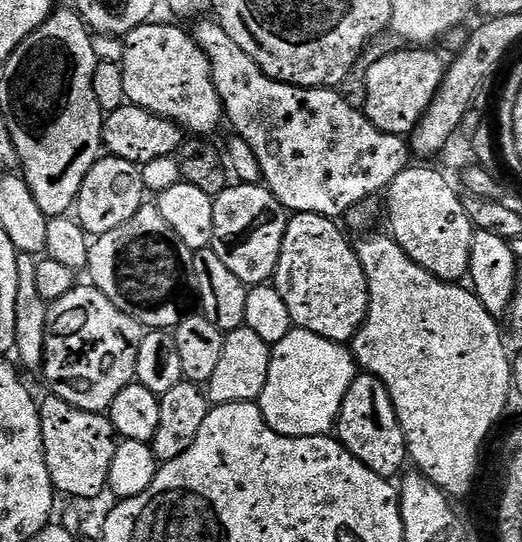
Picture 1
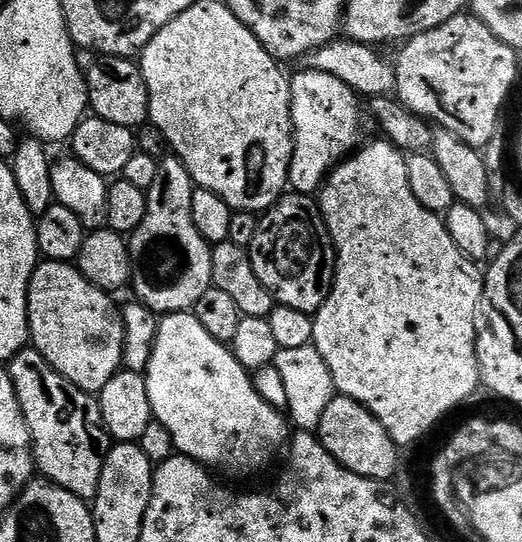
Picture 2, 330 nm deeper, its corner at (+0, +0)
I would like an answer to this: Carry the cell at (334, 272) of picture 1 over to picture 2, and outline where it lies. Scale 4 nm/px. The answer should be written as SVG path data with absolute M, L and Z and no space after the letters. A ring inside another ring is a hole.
M284 203L273 204L257 219L256 231L246 245L246 259L258 282L272 295L277 305L315 314L326 299L325 289L320 289L324 256L320 253L320 244L312 233L307 214L296 204Z

